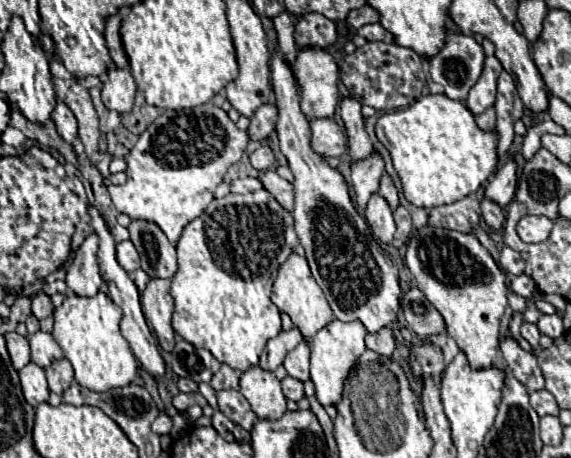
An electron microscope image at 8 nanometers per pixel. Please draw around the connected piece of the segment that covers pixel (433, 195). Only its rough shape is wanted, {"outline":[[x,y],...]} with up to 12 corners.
{"outline":[[444,94],[376,126],[406,200],[426,210],[476,192],[496,134]]}

